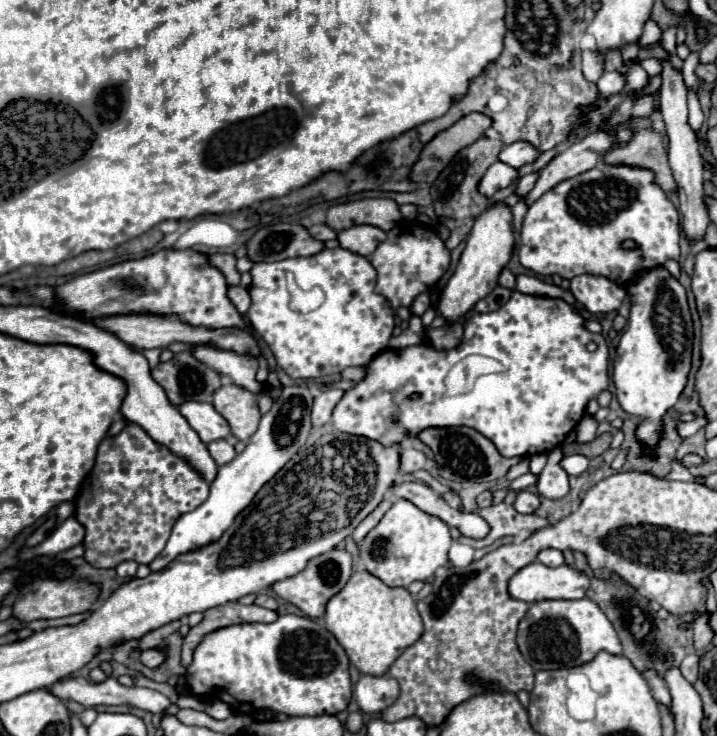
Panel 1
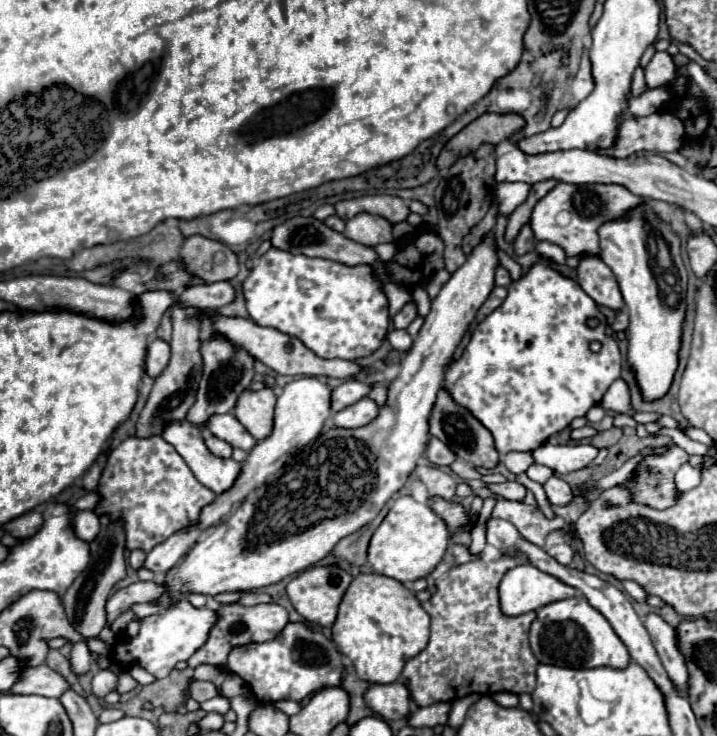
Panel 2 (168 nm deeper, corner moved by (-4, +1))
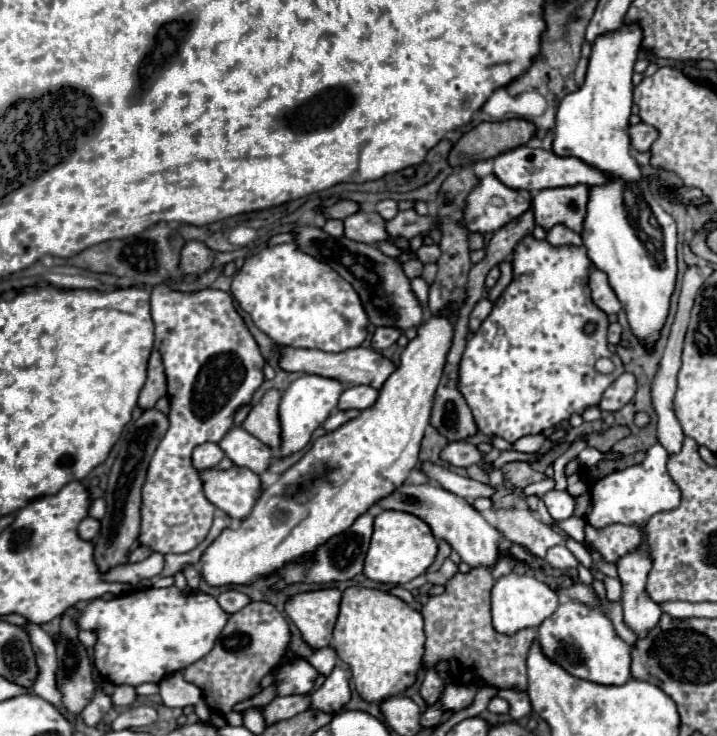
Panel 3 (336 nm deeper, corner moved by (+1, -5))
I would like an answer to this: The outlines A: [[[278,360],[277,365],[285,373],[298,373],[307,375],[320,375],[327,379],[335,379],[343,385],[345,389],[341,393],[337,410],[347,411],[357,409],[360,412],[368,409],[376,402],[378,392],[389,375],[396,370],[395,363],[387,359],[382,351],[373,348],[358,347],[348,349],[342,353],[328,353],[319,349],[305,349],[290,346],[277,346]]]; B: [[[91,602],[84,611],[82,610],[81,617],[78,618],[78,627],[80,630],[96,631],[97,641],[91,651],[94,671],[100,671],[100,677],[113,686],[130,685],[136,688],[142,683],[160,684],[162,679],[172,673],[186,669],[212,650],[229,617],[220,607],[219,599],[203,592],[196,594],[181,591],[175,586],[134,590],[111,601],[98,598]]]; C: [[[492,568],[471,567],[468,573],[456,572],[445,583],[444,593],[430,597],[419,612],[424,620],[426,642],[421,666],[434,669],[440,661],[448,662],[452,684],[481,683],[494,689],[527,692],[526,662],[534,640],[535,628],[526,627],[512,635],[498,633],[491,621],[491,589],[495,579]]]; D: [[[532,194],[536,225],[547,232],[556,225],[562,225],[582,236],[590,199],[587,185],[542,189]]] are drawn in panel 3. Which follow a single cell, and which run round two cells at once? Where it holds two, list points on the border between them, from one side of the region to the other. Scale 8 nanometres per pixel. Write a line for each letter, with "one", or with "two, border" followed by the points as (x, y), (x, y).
A: two, border (346, 387), (348, 385), (369, 384), (378, 390)
B: one
C: one
D: one

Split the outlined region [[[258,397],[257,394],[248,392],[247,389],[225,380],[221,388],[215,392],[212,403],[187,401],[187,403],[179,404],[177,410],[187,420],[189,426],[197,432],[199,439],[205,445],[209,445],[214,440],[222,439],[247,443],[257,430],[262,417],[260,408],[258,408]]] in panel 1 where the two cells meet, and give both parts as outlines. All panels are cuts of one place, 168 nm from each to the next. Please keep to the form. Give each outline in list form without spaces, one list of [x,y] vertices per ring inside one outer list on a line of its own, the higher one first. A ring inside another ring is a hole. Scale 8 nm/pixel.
[[[229,380],[223,381],[221,388],[215,392],[212,406],[229,423],[233,440],[247,443],[257,430],[262,417],[258,397]]]
[[[187,401],[187,403],[179,404],[177,410],[187,420],[189,426],[197,432],[199,439],[205,445],[209,445],[214,440],[233,441],[229,423],[217,413],[212,403]]]

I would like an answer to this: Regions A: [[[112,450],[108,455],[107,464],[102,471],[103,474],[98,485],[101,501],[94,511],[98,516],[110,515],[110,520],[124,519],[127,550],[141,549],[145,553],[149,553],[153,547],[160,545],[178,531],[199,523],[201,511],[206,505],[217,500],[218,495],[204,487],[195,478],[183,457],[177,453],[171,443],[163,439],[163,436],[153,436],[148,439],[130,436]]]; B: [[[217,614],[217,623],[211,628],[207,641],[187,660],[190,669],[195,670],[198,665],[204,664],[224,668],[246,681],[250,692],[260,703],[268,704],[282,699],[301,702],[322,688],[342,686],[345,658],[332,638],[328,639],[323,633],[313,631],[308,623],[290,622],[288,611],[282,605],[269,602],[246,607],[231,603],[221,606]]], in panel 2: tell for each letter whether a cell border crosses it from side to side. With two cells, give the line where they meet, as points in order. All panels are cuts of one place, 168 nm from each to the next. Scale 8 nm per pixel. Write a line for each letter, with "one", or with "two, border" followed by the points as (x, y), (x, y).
A: one
B: two, border (289, 621), (271, 640), (253, 642), (234, 648), (227, 656), (227, 669)

